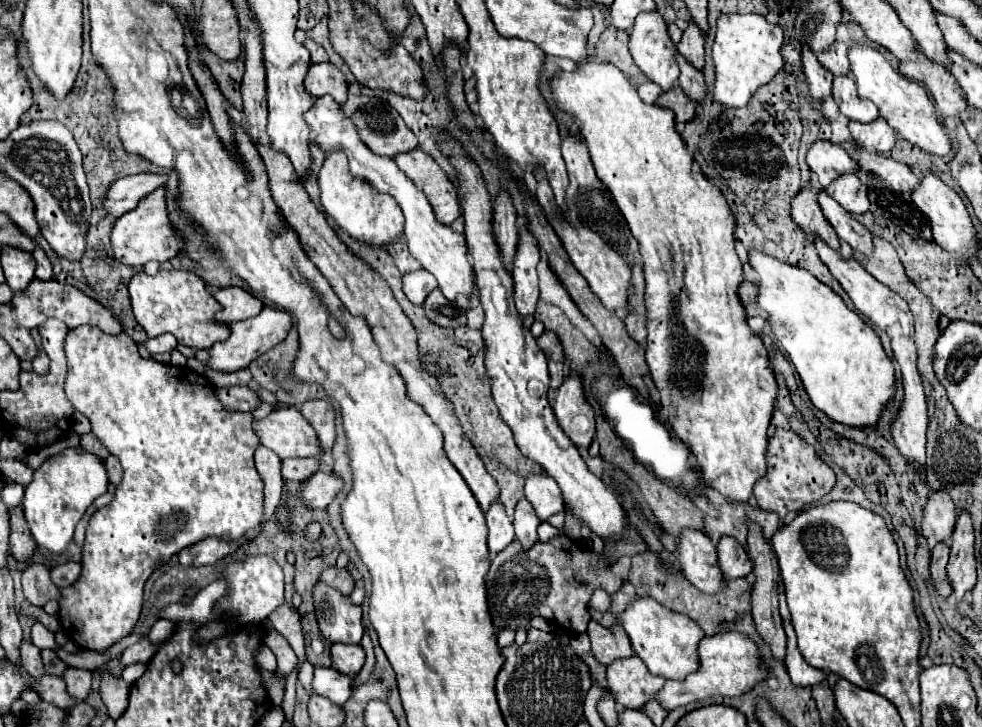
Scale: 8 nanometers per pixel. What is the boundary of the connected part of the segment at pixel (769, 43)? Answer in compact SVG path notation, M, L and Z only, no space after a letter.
M728 14L718 18L716 38L712 46L714 60L714 86L712 98L724 106L742 108L748 104L752 94L768 84L776 72L784 66L784 58L780 54L782 48L782 28L778 24L768 22L760 14Z

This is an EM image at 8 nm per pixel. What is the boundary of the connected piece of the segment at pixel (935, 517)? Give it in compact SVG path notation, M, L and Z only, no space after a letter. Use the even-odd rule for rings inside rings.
M930 492L924 508L922 534L932 542L946 542L956 524L956 510L948 492Z

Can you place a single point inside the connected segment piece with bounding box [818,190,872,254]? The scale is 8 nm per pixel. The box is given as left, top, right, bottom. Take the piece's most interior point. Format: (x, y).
(850, 230)

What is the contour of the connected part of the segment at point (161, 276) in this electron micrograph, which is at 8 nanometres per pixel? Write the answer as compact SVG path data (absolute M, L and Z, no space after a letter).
M160 270L154 276L140 272L130 280L128 290L136 322L146 330L148 336L170 332L176 336L176 340L184 342L184 346L204 350L208 350L214 342L222 342L224 338L228 338L228 326L220 322L216 324L214 320L214 312L218 312L222 306L214 300L212 294L208 294L206 282L194 272Z

